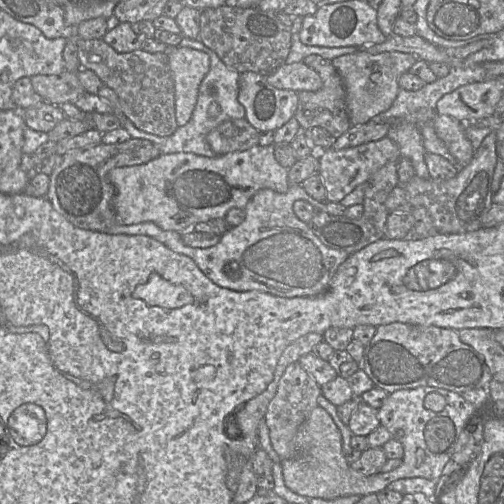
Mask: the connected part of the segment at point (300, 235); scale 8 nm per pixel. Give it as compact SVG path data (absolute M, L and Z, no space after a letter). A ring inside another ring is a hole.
M290 185L285 193L261 189L244 207L243 222L232 227L219 242L209 248L193 248L184 244L181 233L166 231L153 223L114 225L105 233L116 235L144 235L151 237L170 250L191 258L199 269L216 285L246 292L257 290L274 296L312 297L325 292L338 267L350 256L324 245L293 211L296 200L305 200L316 210L326 211L328 201L321 202L310 196L301 185ZM230 263L238 264L238 276L230 276Z

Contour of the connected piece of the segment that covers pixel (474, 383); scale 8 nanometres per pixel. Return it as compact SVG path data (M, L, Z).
M394 322L377 327L377 331L364 349L364 357L360 367L372 380L376 387L384 389L389 394L403 389L418 387L436 387L458 394L485 388L492 380L491 372L484 357L473 347L463 343L458 331L437 326L419 326Z

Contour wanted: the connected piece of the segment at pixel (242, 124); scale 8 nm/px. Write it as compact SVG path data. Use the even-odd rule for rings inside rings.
M233 119L221 123L210 131L206 140L217 155L248 150L259 145L260 132L244 119Z

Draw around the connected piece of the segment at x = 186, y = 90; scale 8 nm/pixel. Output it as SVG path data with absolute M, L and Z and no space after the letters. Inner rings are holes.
M169 47L168 62L174 80L175 117L179 127L186 125L195 109L199 86L210 69L210 59L190 47Z

